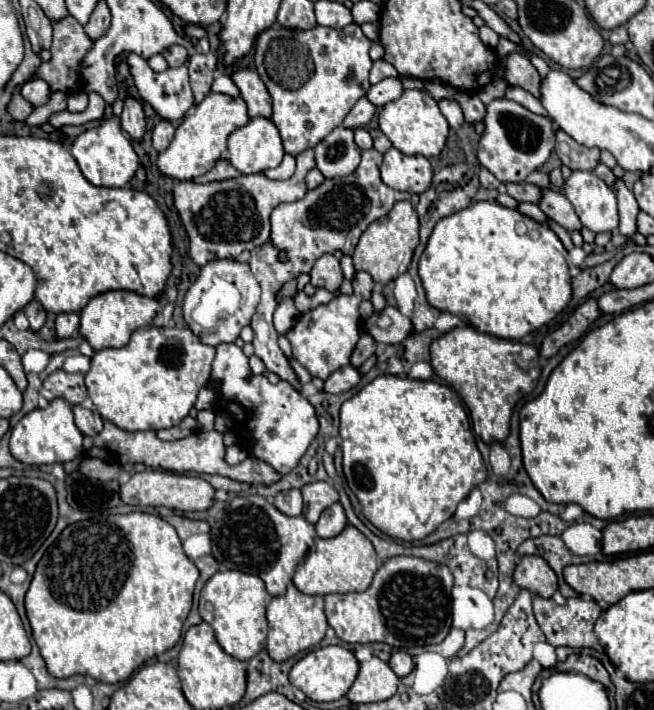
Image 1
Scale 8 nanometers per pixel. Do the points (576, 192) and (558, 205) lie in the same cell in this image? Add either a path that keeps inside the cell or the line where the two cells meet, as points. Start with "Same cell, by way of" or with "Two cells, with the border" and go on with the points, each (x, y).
Two cells, with the border (562, 191), (573, 205), (579, 220), (581, 220), (582, 227)

